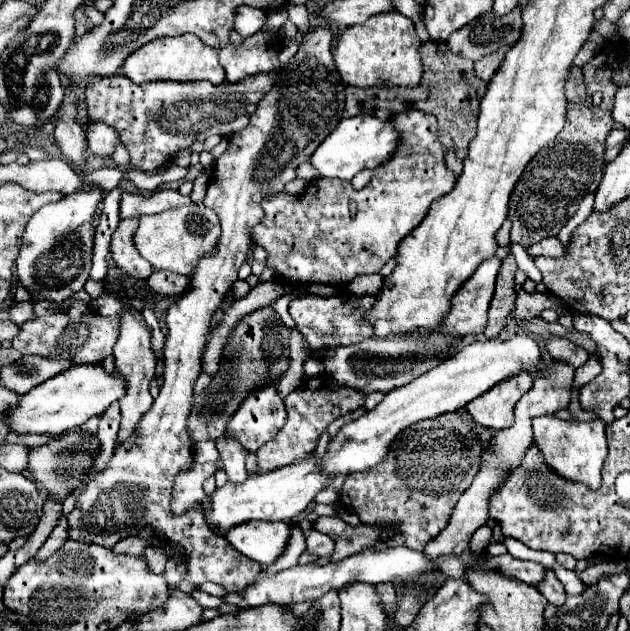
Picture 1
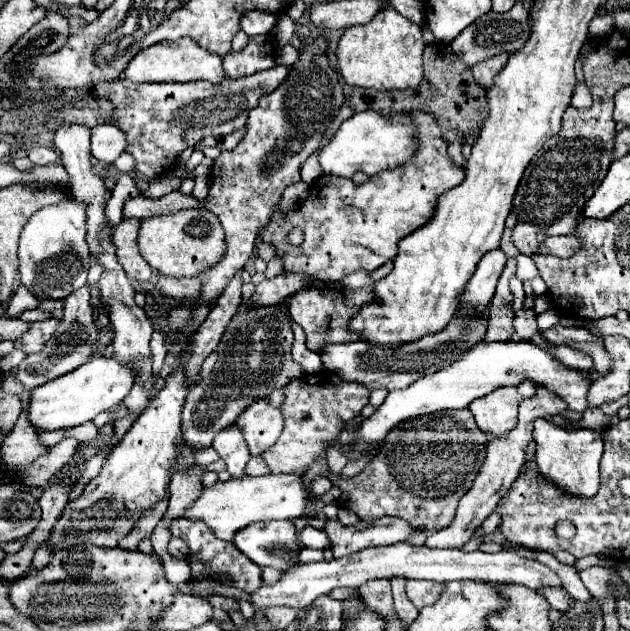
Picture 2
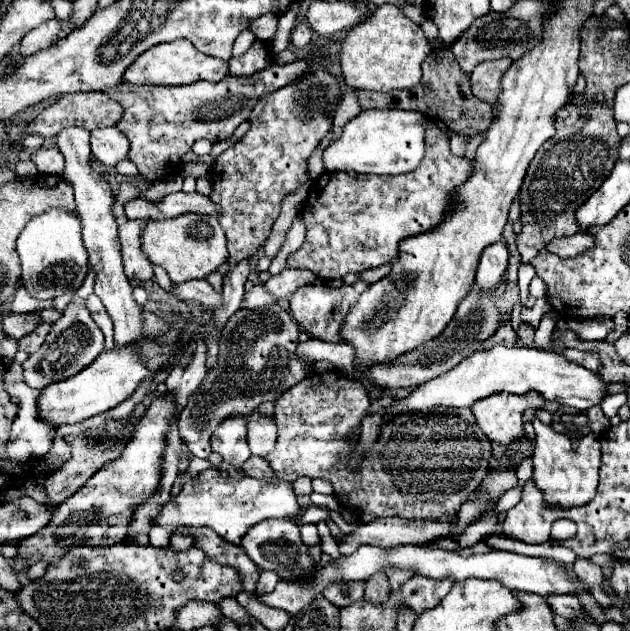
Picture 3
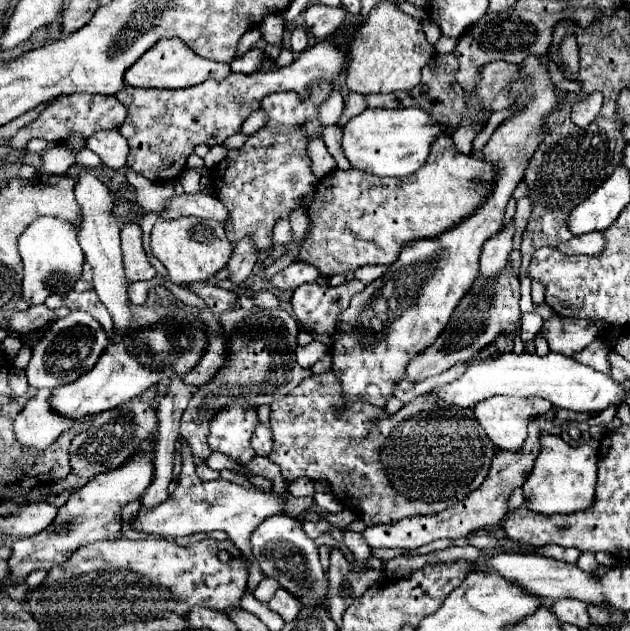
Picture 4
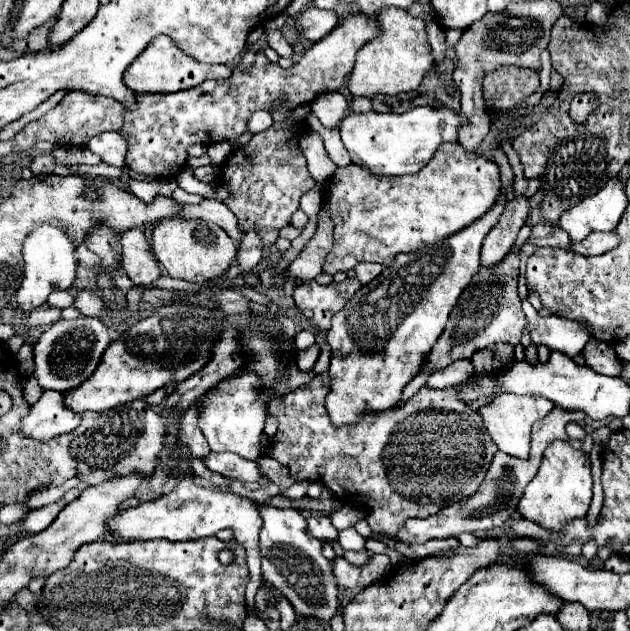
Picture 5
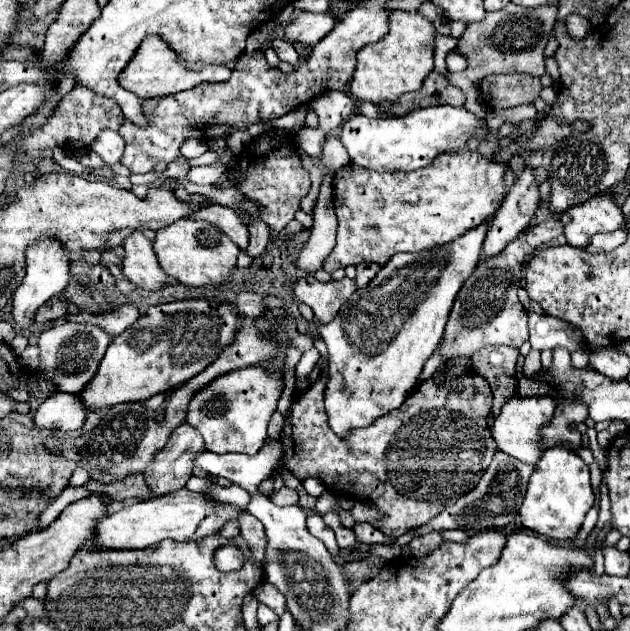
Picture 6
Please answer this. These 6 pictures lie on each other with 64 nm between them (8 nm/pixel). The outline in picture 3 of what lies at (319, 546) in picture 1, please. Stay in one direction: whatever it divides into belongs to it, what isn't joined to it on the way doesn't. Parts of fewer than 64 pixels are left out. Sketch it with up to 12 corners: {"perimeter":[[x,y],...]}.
{"perimeter":[[314,524],[302,526],[302,540],[308,546],[320,544]]}

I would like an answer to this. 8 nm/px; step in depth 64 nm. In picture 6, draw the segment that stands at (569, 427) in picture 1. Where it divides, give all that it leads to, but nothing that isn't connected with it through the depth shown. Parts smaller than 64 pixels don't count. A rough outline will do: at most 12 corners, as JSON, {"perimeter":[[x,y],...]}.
{"perimeter":[[548,448],[530,476],[522,526],[574,540],[594,492],[584,460]]}

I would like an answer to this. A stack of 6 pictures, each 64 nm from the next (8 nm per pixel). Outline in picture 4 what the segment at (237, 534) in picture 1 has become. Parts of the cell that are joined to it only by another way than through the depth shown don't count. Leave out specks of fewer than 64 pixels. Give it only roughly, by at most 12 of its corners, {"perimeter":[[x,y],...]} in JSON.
{"perimeter":[[300,518],[252,534],[262,572],[302,606],[328,608],[328,576]]}

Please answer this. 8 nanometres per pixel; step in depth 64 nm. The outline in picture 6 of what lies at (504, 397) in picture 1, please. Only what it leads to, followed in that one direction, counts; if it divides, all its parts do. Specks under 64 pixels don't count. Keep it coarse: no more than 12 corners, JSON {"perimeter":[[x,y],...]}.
{"perimeter":[[550,396],[510,398],[492,420],[498,450],[526,464],[544,452]]}

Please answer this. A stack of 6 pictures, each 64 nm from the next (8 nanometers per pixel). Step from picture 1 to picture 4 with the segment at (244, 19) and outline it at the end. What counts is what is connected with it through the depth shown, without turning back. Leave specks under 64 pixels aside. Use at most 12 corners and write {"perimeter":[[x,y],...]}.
{"perimeter":[[280,14],[266,16],[260,24],[268,44],[284,48],[285,23]]}

